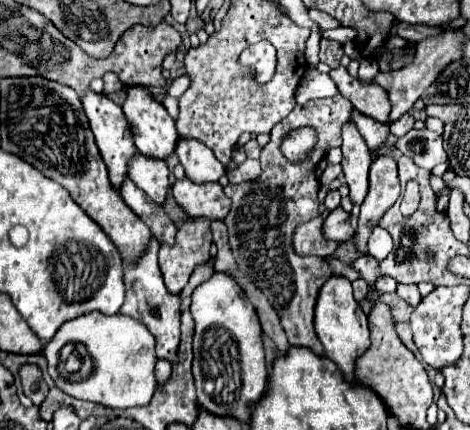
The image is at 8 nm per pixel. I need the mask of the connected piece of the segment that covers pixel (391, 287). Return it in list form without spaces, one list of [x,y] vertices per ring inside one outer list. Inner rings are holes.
[[[390,276],[382,277],[375,283],[376,290],[379,294],[395,292],[397,285],[398,282]]]

